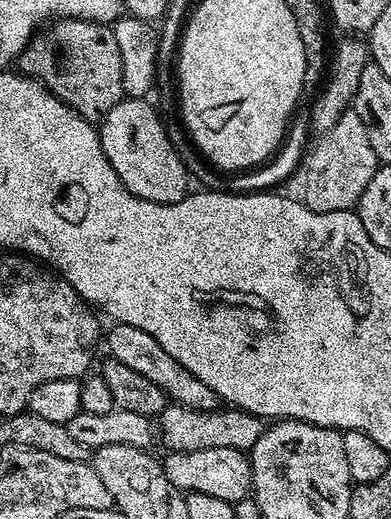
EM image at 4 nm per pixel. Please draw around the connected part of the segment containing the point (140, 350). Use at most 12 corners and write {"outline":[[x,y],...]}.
{"outline":[[117,323],[105,352],[152,379],[173,404],[219,408],[212,387],[160,343]]}

